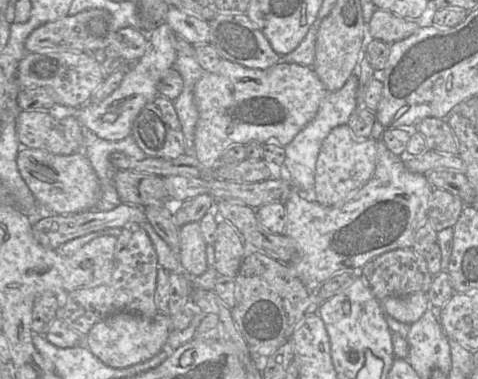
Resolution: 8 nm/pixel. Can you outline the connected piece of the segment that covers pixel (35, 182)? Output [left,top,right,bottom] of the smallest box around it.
[17,148,100,215]

